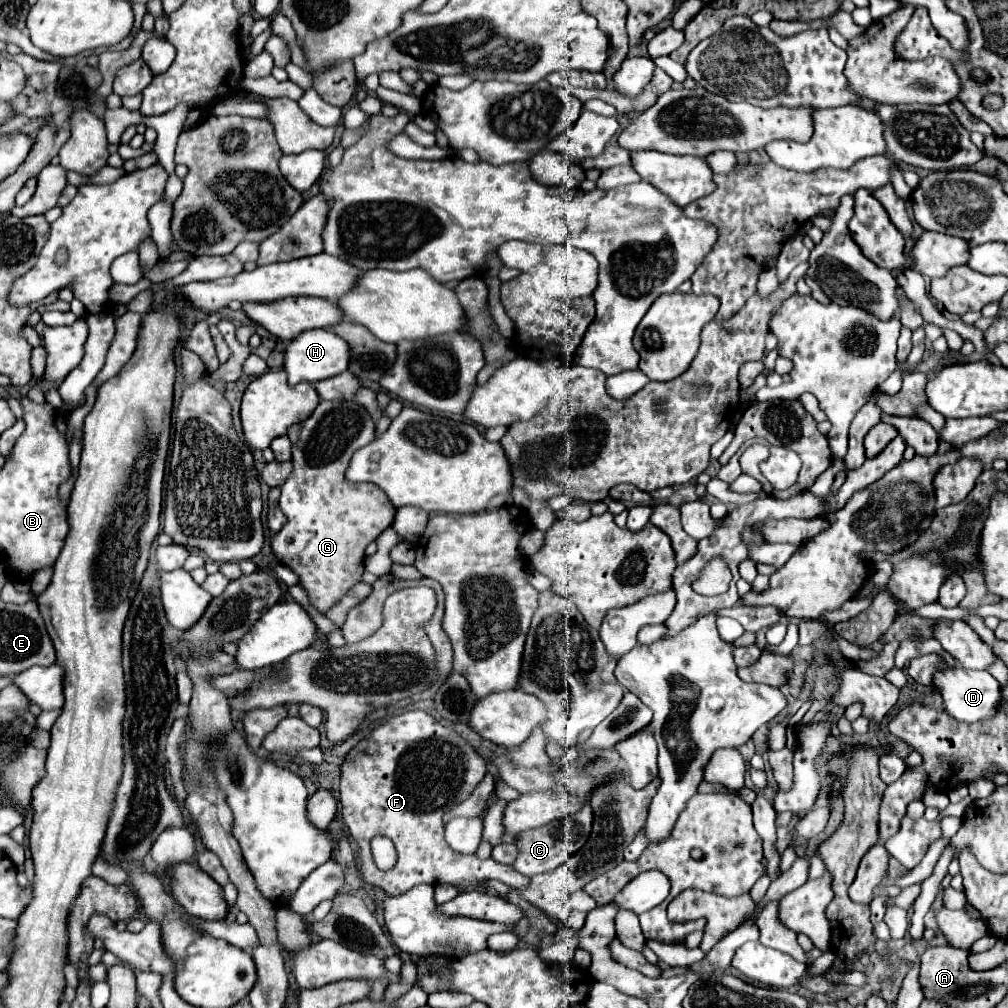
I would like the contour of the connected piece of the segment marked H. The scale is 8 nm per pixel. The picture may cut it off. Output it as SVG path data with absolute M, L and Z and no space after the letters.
M309 329L297 335L283 353L283 371L287 373L289 385L297 383L317 383L321 379L329 379L333 375L339 375L347 369L349 363L349 345L337 337L335 333L329 333L325 329Z

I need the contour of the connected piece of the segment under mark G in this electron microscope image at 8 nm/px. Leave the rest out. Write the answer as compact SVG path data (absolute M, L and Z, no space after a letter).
M321 401L317 409L311 413L307 421L301 423L301 429L295 431L293 439L293 473L281 487L279 507L287 517L283 529L273 537L271 547L275 557L289 567L297 577L299 585L305 589L309 603L325 615L333 603L341 601L341 597L361 581L363 577L363 559L365 547L385 531L395 517L395 507L389 503L387 495L379 487L363 487L357 483L349 483L345 479L345 471L351 455L371 443L375 439L375 423L371 415L353 401Z

